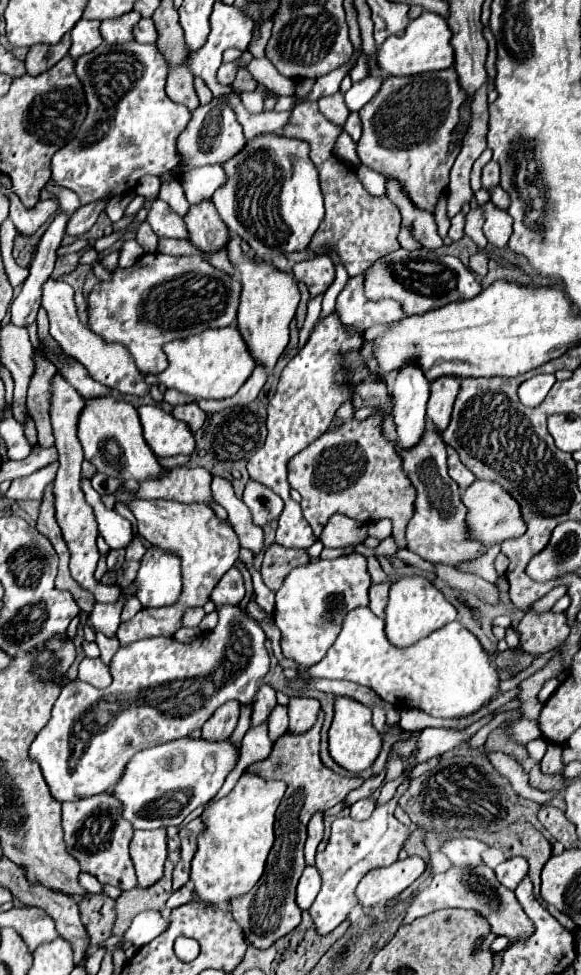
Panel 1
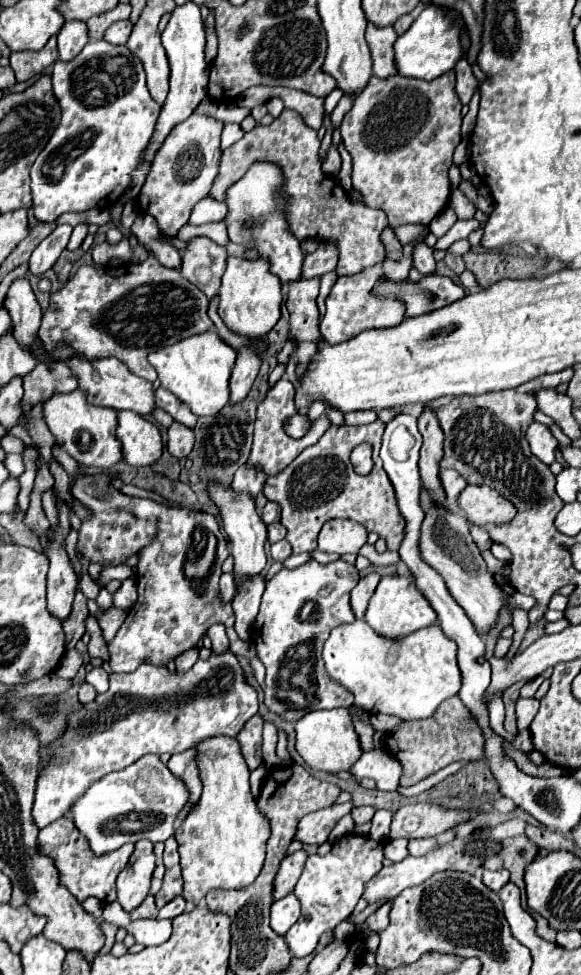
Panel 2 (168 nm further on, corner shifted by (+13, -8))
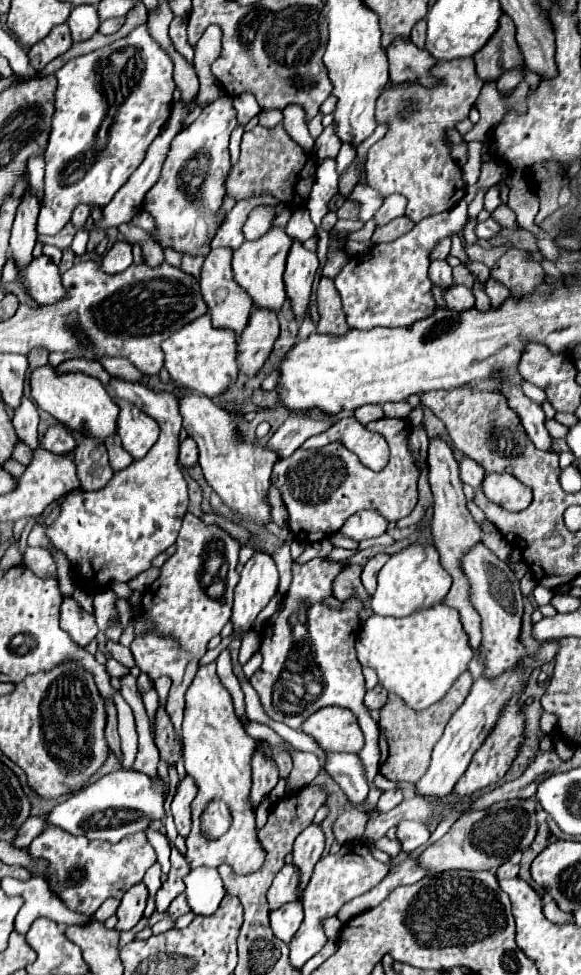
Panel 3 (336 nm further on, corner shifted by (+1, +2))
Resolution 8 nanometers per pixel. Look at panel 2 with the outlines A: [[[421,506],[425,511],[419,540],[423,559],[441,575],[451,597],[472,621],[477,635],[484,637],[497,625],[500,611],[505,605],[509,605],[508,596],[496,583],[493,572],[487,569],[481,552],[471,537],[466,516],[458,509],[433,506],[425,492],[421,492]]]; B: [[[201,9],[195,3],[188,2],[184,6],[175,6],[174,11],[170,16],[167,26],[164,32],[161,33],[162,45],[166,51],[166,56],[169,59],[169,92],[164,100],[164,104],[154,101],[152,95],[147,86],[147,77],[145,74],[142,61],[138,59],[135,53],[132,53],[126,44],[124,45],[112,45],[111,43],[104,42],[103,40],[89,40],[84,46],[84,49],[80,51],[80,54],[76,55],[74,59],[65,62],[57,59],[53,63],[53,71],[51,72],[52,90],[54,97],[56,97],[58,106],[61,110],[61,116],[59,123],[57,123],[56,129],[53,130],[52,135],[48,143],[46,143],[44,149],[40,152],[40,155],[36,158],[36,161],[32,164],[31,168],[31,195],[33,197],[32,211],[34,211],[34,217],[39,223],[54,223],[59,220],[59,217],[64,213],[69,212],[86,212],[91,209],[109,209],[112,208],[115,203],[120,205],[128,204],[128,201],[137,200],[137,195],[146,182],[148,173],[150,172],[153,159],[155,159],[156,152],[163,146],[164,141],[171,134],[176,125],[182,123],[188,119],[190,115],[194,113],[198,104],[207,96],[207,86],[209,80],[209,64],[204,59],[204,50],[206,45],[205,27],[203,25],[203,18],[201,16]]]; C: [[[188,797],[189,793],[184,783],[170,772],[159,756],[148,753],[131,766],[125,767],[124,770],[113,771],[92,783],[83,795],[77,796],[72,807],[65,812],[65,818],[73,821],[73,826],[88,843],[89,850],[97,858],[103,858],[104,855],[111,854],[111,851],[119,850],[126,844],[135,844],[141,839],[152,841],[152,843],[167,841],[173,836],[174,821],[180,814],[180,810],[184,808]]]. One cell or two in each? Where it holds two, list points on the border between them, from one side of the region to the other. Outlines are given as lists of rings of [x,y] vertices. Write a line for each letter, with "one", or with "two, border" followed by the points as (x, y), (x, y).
A: one
B: two, border (161, 104), (150, 141), (131, 170), (127, 186), (118, 201)
C: one

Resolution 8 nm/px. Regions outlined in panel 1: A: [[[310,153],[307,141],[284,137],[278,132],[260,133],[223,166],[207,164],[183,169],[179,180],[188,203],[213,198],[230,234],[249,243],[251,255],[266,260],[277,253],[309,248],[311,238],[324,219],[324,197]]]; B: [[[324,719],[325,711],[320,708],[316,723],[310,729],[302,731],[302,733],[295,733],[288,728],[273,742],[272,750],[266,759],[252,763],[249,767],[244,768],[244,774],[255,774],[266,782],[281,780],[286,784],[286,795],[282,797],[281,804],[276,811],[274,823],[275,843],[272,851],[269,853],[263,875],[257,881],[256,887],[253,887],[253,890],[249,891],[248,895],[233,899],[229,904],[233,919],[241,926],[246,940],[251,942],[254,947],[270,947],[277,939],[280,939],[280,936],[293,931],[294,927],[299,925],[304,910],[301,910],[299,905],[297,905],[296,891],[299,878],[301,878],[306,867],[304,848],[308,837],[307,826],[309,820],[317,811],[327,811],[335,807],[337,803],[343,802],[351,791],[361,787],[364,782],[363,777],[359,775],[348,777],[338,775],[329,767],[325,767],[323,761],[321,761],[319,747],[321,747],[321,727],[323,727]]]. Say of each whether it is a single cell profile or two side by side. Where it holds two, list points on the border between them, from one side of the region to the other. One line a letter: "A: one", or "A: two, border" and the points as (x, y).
A: two, border (223, 166), (225, 179), (212, 193), (212, 197)
B: one

